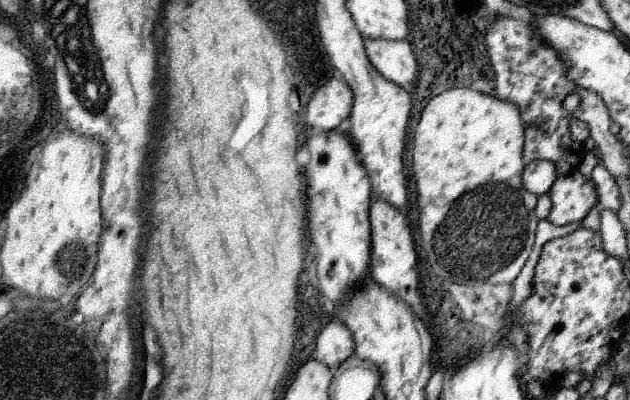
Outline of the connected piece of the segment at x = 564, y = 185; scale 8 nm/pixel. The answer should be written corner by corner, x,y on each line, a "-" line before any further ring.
579,172
555,180
549,198
553,198
553,212
549,212
547,222
553,226
581,222
591,212
591,208
597,206
597,192
593,182

